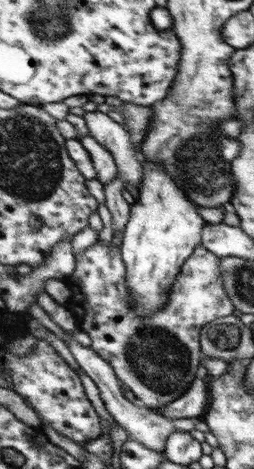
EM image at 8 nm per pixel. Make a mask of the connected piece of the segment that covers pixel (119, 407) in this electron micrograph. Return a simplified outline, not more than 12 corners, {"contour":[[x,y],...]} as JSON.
{"contour":[[66,332],[80,369],[100,390],[114,421],[131,439],[165,451],[175,430],[198,418],[170,419],[125,398],[114,369]]}

